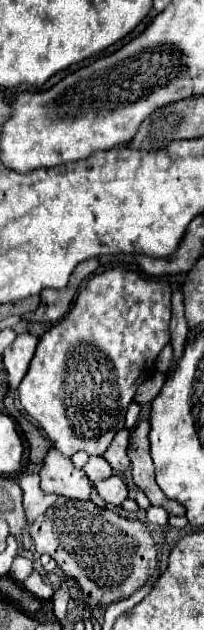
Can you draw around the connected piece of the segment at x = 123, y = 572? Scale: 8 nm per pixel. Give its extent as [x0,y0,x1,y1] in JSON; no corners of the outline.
[32,498,156,608]

